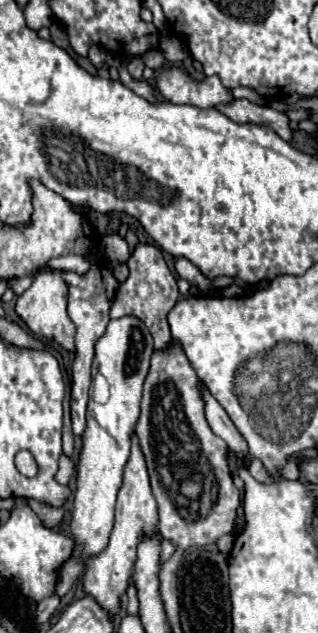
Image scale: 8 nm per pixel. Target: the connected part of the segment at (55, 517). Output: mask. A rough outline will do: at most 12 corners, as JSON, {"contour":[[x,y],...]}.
{"contour":[[30,499],[28,505],[42,523],[54,527],[62,521],[64,507]]}

